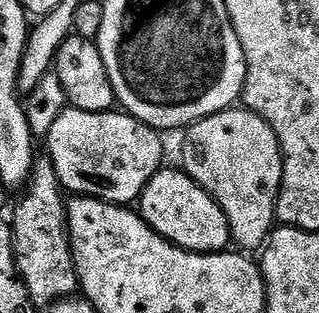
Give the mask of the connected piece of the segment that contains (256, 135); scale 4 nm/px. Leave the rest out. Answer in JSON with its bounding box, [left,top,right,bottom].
[182,107,283,250]

